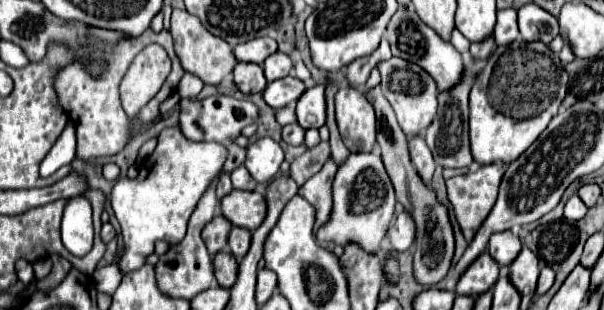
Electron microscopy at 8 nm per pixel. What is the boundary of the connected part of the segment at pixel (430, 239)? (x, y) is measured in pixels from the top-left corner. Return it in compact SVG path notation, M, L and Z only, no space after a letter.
M369 90L367 92L371 104L375 106L375 114L377 114L377 142L381 146L381 158L385 164L385 170L395 186L397 192L397 202L413 214L413 220L417 222L417 238L415 238L415 256L413 256L413 270L415 270L415 278L419 284L425 286L435 286L439 280L445 278L449 266L451 266L451 258L453 258L453 250L455 250L455 242L453 242L453 230L449 224L449 216L445 206L439 204L435 192L421 184L421 178L417 178L413 164L409 162L409 150L407 150L407 138L405 134L401 134L401 128L395 120L395 112L391 108L391 104L387 104L385 96L381 96L379 90Z

